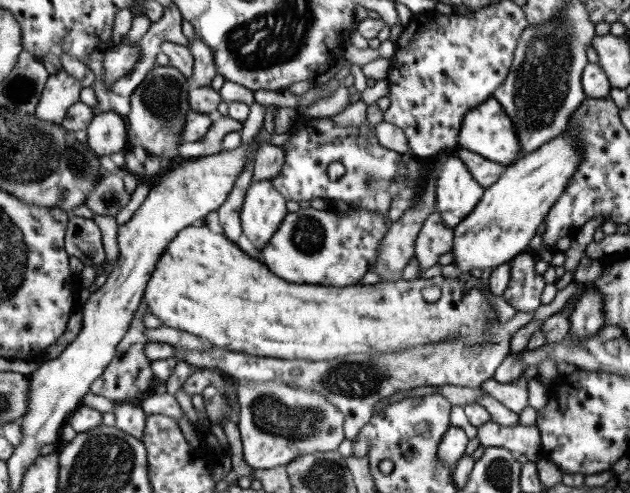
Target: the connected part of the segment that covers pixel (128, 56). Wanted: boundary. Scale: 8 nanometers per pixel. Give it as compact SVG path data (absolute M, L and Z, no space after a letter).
M119 43L118 46L103 53L103 87L109 91L116 80L125 75L139 60L139 45L125 45Z

